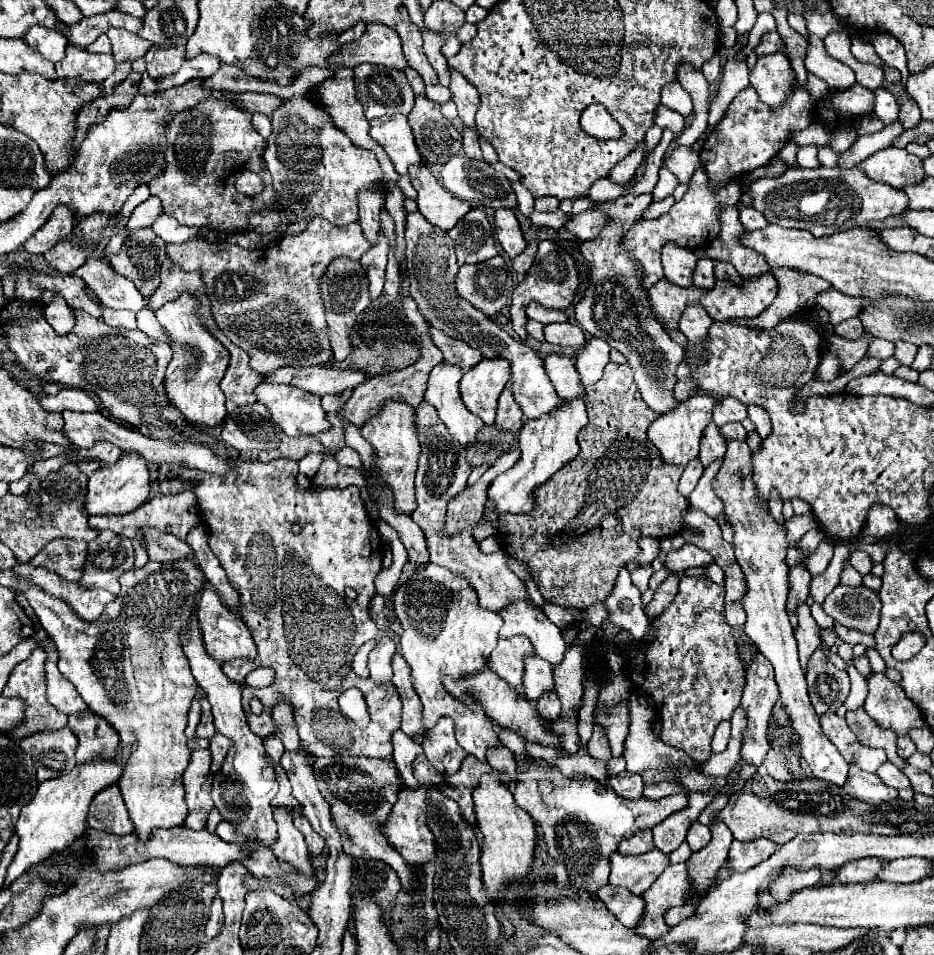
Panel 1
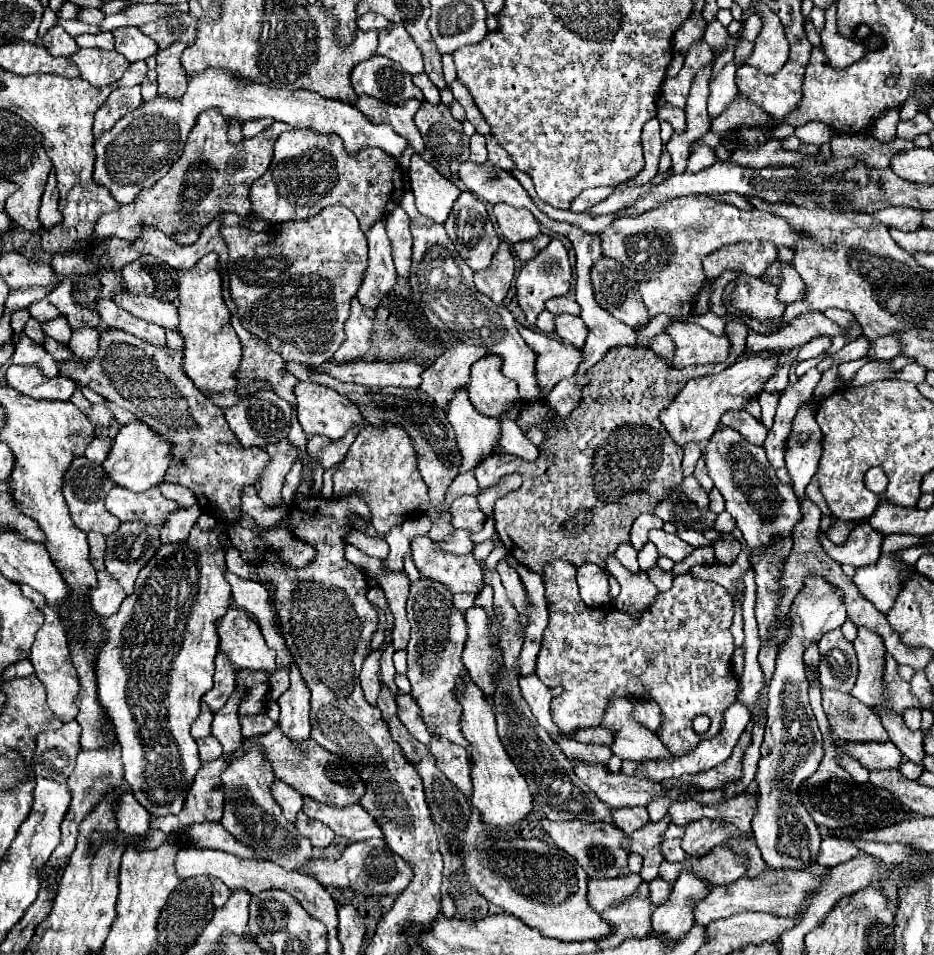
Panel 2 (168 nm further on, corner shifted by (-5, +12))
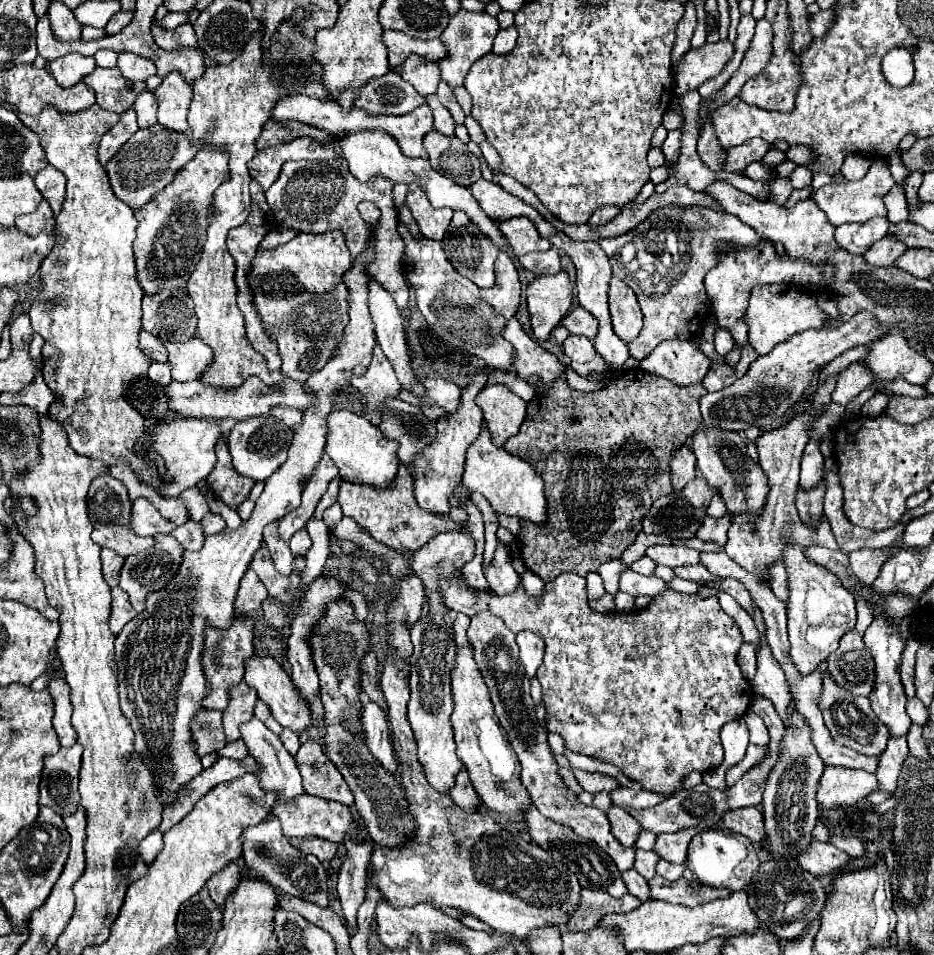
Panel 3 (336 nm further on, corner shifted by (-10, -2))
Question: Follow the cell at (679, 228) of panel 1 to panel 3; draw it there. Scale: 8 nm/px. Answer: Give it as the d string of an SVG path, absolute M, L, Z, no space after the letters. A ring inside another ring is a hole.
M677 206L659 208L657 212L653 212L653 216L649 216L649 220L643 220L637 228L633 228L633 232L627 232L625 236L599 240L599 246L605 250L613 266L613 276L625 280L625 284L633 288L645 318L641 334L635 340L627 342L631 358L643 360L663 340L687 340L697 336L697 330L701 330L707 320L693 320L693 318L705 316L709 308L707 292L703 290L703 278L717 264L715 254L717 244L729 242L737 246L753 246L761 240L763 238L759 238L751 226L743 224L733 214L713 212L711 208L677 208ZM695 212L701 214L699 220L693 218ZM709 230L713 234L705 236L705 232ZM625 244L633 244L635 248L633 260L637 264L627 266L633 260L619 256Z

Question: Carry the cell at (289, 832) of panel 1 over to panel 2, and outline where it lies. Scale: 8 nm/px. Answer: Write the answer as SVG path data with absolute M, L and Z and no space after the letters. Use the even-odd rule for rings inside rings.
M274 780L274 784L272 784L272 796L282 806L286 820L292 822L292 824L296 824L296 814L302 808L302 794L296 788L288 786L286 782Z

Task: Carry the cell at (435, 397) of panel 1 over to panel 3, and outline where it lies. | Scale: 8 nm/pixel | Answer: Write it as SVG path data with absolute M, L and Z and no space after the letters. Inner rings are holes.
M485 428L479 434L479 438L467 448L463 484L471 492L483 494L497 514L517 516L539 526L547 522L547 500L543 494L541 476L533 470L529 462L505 452L503 448L497 448Z

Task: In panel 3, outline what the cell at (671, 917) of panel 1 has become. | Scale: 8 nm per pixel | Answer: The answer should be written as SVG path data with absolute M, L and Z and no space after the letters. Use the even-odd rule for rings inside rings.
M631 868L631 870L627 870L627 872L621 872L621 878L623 878L623 882L625 882L625 886L627 886L629 894L639 896L641 900L647 900L647 898L649 898L647 880L645 880L641 874L637 874L633 868Z

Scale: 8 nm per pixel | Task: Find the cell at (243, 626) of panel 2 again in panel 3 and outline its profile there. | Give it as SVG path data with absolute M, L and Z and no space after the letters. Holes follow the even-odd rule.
M251 656L247 662L245 662L245 682L257 690L259 694L259 700L263 700L273 718L283 726L283 728L289 728L293 730L295 734L303 734L307 732L309 728L315 726L315 720L311 716L311 708L309 704L299 696L295 684L291 682L291 678L287 676L287 672L281 668L279 662L275 662L271 656L267 658L257 658L257 656Z

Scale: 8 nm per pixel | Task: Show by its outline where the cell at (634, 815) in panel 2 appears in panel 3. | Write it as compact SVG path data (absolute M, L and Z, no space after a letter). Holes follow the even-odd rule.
M611 806L605 814L609 816L613 836L625 848L631 848L635 844L635 840L637 840L637 834L641 832L641 826L637 824L637 820L629 812L625 812L623 808L617 808L617 806Z

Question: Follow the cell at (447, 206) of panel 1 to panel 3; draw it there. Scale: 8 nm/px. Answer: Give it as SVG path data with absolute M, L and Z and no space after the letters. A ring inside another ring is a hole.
M409 184L405 206L411 210L413 218L419 224L419 232L425 238L429 238L429 240L443 240L445 230L449 226L449 220L453 216L453 210L449 210L449 208L435 210L429 204L425 192L417 184Z

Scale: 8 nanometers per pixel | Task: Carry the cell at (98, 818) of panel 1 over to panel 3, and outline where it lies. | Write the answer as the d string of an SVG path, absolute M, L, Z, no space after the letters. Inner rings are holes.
M155 830L155 832L151 832L151 834L139 844L139 854L143 856L143 860L145 860L147 864L151 864L151 862L159 856L161 848L163 848L163 836L161 836L159 830Z

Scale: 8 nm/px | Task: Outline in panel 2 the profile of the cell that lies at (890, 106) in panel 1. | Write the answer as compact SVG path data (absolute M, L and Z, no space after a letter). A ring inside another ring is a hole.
M888 108L874 124L872 124L872 128L870 128L870 134L874 136L874 138L878 138L880 142L884 142L884 140L894 140L894 136L896 136L896 124L900 122L900 114L898 114L900 110L898 108Z

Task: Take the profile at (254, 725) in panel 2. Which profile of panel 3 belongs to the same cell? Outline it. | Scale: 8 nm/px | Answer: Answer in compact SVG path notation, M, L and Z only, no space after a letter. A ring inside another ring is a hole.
M235 740L235 742L227 742L219 752L219 756L225 756L225 758L237 758L237 760L243 760L247 756L247 746L243 744L243 740Z

